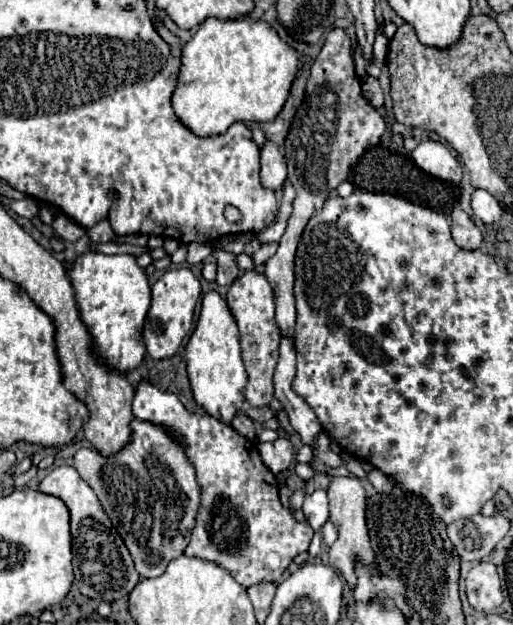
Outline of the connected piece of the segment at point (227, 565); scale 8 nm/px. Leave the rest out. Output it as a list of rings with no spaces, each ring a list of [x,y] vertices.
[[[139,380],[133,396],[133,414],[139,420],[147,420],[171,430],[173,436],[185,440],[187,456],[197,470],[197,482],[201,486],[201,506],[197,514],[197,526],[193,528],[191,542],[185,550],[187,556],[203,558],[225,568],[241,586],[249,588],[259,582],[279,582],[293,558],[309,550],[313,540],[313,528],[305,522],[297,522],[289,510],[279,502],[279,484],[269,468],[261,462],[257,446],[237,434],[229,424],[213,418],[211,414],[187,412],[181,400],[171,392],[161,392],[151,380]]]

